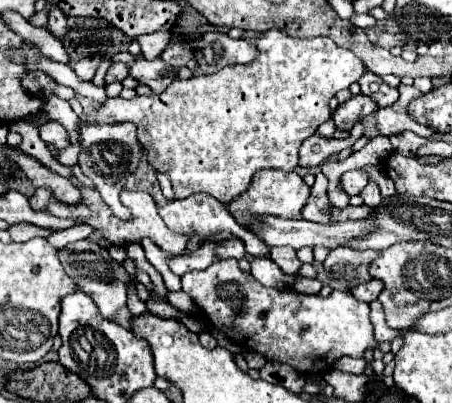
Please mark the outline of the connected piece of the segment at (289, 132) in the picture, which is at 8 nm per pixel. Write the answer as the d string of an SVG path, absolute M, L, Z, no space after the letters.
M274 28L258 38L258 52L260 56L252 64L226 66L216 74L196 74L190 80L176 80L164 94L136 96L134 100L112 98L94 114L84 116L80 124L132 122L138 132L138 142L148 154L146 158L150 166L170 178L176 198L210 192L210 196L218 202L230 204L250 188L250 182L258 170L294 170L298 164L300 144L314 136L316 128L332 116L328 106L330 98L338 90L358 82L364 74L362 60L350 50L334 44L328 36L300 40Z

